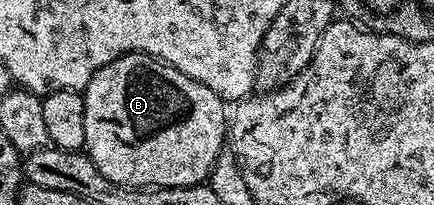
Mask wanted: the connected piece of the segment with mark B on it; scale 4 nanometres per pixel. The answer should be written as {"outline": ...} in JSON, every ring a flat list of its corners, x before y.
{"outline":[[133,53,117,56,117,60,105,64,105,68,93,72,93,80,89,80,89,84,81,93,85,104,85,153,93,160,97,172,101,172,101,176,105,176,105,180,109,180,113,184,132,188,201,186,210,179,211,169,217,156,224,153,225,143,229,138,229,110,226,110,228,107,225,105,224,99,219,98,217,92,213,92,213,88,205,88,205,84,185,76,185,72,177,72,177,68,155,58,152,54]]}

